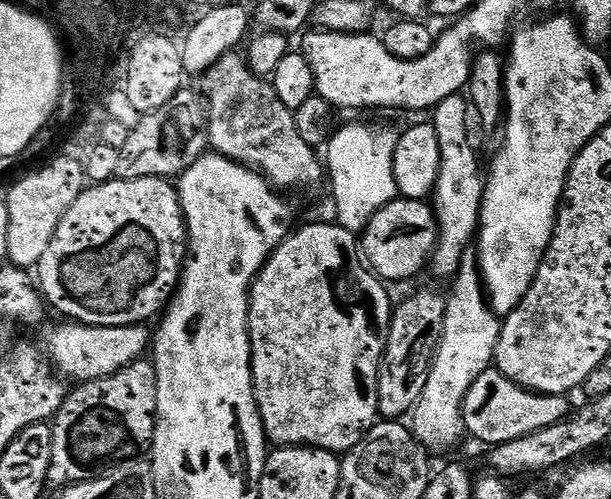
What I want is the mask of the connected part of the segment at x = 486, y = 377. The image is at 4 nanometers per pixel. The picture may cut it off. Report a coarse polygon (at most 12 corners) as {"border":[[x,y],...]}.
{"border":[[497,368],[462,401],[462,424],[486,448],[551,428],[571,413]]}

